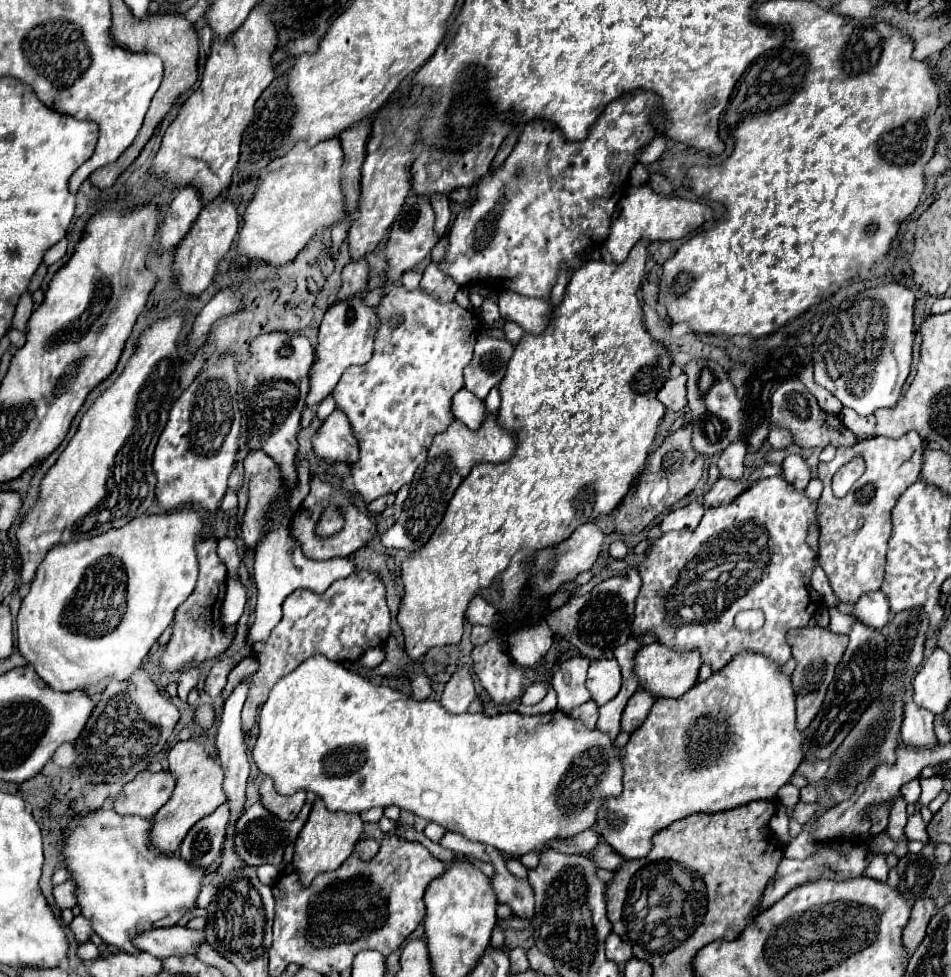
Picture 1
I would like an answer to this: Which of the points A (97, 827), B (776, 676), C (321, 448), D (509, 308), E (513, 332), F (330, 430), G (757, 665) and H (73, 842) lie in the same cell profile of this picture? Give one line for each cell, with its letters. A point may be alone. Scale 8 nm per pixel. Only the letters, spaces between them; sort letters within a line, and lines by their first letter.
A H
B G
C F
D
E

